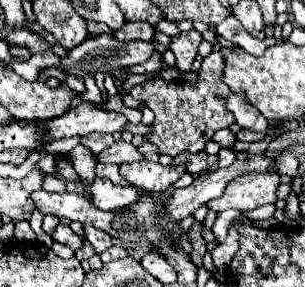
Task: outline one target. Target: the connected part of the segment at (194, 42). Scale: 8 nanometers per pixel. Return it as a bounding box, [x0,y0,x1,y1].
[170,31,202,73]

